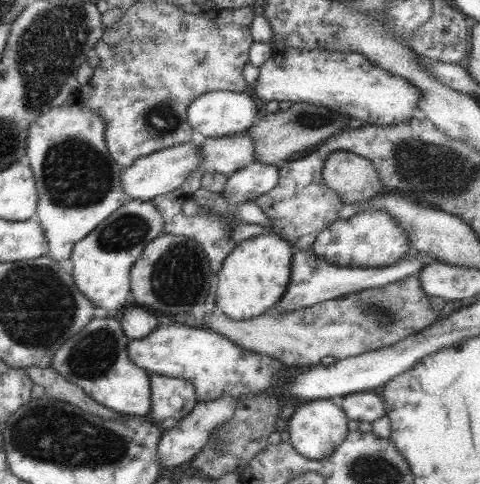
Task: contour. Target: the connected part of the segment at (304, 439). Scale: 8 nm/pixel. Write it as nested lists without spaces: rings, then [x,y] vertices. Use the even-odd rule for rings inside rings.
[[[318,399],[300,405],[282,425],[288,429],[289,442],[300,455],[311,460],[321,460],[332,454],[346,438],[349,432],[348,421],[342,407],[338,407],[331,399]]]

